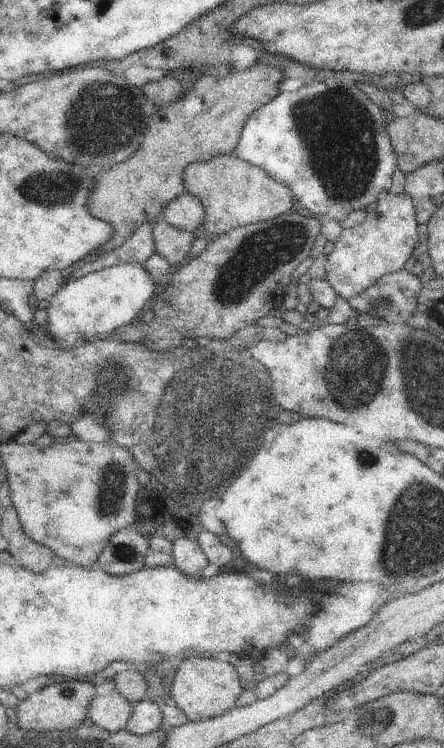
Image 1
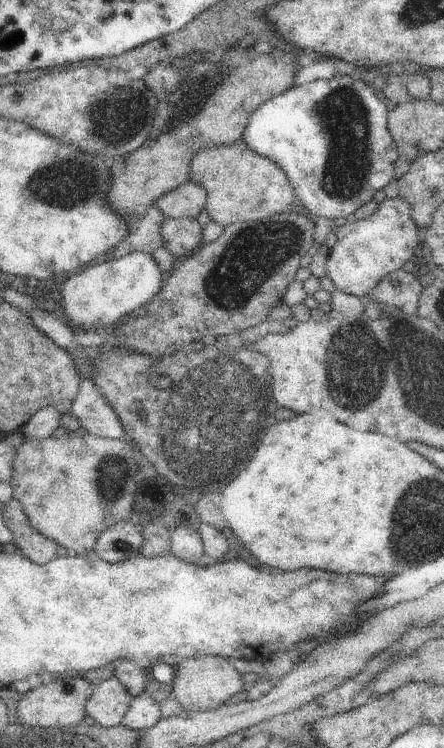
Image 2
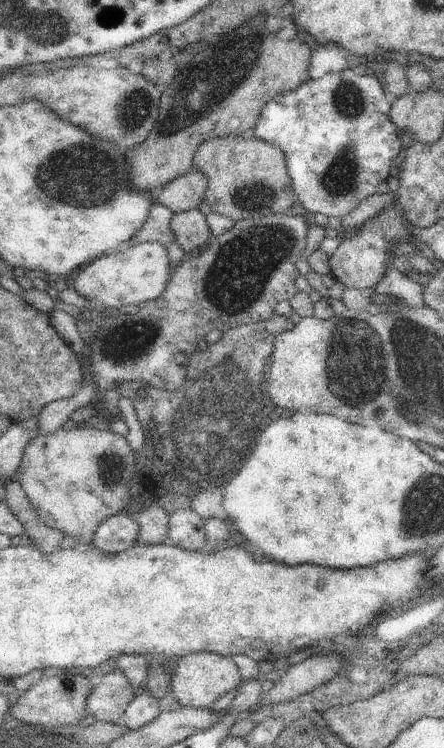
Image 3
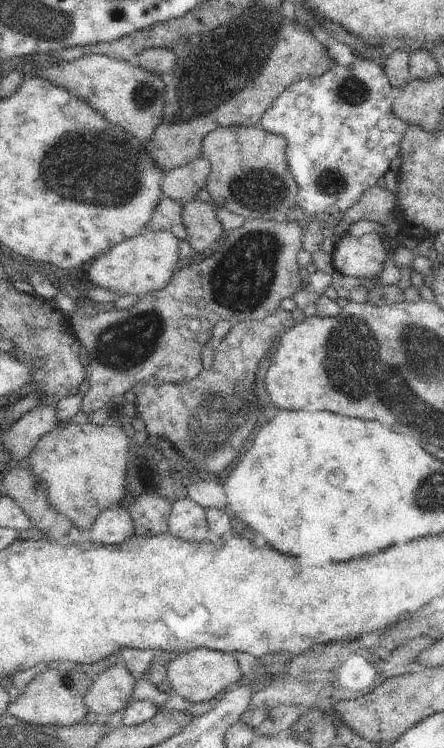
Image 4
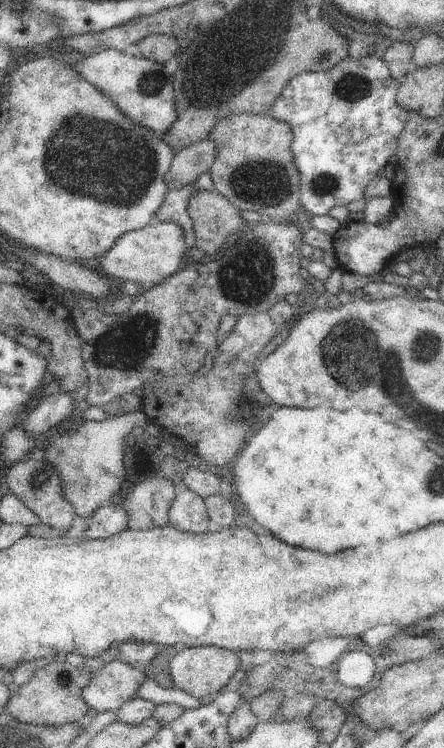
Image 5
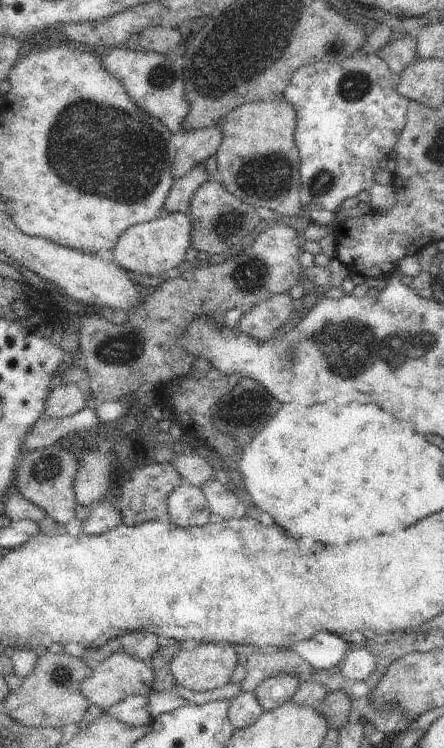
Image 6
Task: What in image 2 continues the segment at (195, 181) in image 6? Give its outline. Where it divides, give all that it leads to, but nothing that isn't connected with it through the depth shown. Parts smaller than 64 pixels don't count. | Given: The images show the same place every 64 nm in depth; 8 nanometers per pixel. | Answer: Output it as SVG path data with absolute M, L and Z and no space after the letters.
M151 206L147 214L139 220L133 234L129 234L119 246L115 246L111 252L103 256L103 260L119 260L121 256L133 254L133 252L145 252L153 254L159 246L165 244L165 238L161 236L161 228L165 222L165 214L161 208Z

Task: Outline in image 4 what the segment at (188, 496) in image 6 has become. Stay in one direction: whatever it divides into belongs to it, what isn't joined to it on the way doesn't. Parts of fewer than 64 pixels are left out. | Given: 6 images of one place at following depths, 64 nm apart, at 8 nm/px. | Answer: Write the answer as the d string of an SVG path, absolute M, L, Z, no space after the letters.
M177 498L169 512L169 532L181 540L203 542L209 538L209 528L205 522L205 508L201 508L191 498Z

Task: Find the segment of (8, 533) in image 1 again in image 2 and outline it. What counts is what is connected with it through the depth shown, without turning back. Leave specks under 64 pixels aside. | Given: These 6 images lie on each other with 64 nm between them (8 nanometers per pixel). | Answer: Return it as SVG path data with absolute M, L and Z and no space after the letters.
M17 496L5 508L5 522L15 532L13 542L21 548L21 552L27 558L31 558L33 562L37 562L41 566L41 564L47 564L55 556L55 550L57 550L59 542L47 538L45 534L39 534L31 526L29 516L25 514L25 510L23 510L21 502L17 500Z

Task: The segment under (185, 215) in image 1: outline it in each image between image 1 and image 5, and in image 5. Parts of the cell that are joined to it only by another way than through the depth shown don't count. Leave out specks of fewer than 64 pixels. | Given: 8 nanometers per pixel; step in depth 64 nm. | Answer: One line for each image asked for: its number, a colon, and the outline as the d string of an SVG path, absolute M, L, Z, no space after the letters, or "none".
2: M187 180L183 186L167 192L163 198L155 202L157 208L163 210L165 218L183 220L183 218L197 218L201 210L205 210L207 192L199 182Z
3: M191 168L183 176L171 180L167 186L161 186L163 190L155 198L157 204L167 206L175 214L195 210L197 204L205 198L207 190L207 178L199 168Z
4: M199 150L195 160L187 162L185 166L169 170L159 184L161 200L173 198L173 200L179 200L183 206L187 206L197 196L197 190L207 186L209 166L211 166L209 160Z
5: M211 132L207 138L179 150L173 156L173 162L163 178L167 184L167 190L177 190L187 184L193 184L205 170L211 168L213 160L217 156L217 144L211 138Z

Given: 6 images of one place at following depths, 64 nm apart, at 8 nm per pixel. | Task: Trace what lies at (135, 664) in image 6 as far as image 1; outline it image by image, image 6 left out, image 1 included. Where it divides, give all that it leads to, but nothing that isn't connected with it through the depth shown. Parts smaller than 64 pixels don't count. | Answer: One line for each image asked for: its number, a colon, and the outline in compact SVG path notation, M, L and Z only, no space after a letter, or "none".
1: M109 676L109 684L103 686L105 690L97 688L97 694L87 706L87 718L93 722L93 726L99 726L107 732L125 730L133 712L133 704L113 684L113 676Z
2: M109 672L95 682L95 692L89 696L85 712L95 720L95 724L115 728L121 724L131 702L133 696L127 692L121 680Z
3: M111 670L93 682L93 690L87 696L87 716L93 714L101 724L117 724L125 708L135 700L133 686L123 670Z
4: M115 662L93 678L93 684L89 686L83 702L89 712L97 714L97 718L105 718L115 710L127 708L125 702L133 694L135 682L135 676L131 676L131 672L123 664Z
5: M111 660L101 670L93 672L93 678L83 688L81 696L87 702L89 710L117 710L127 700L135 698L141 684L145 682L145 670L137 670L131 664L119 660Z

